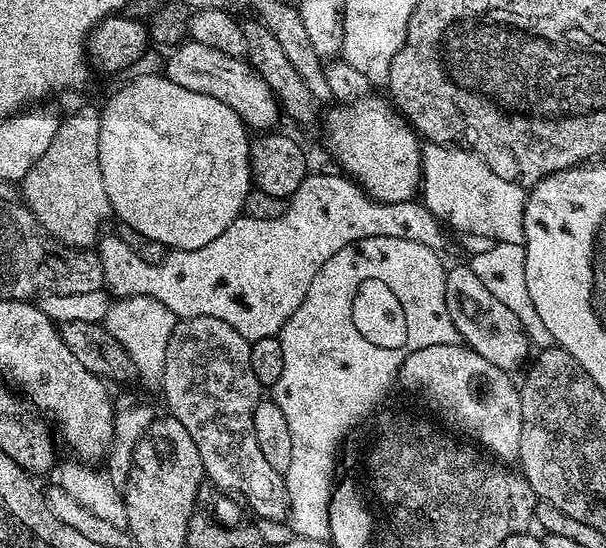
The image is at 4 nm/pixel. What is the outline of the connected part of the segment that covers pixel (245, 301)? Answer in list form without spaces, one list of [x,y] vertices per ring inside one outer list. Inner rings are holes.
[[[311,172],[300,187],[296,187],[294,194],[286,201],[286,209],[276,219],[240,216],[222,234],[216,235],[212,243],[204,243],[204,247],[195,249],[171,249],[162,261],[151,265],[144,263],[144,259],[133,253],[128,243],[117,235],[99,239],[96,252],[104,271],[102,284],[115,298],[128,297],[111,304],[104,328],[124,347],[134,365],[135,374],[146,386],[154,389],[161,386],[165,348],[178,319],[196,316],[222,319],[249,342],[277,337],[284,323],[288,323],[292,311],[304,303],[308,287],[312,287],[312,279],[316,279],[320,267],[324,267],[324,263],[328,263],[336,251],[348,247],[353,241],[365,237],[412,239],[412,243],[424,243],[424,247],[436,254],[443,252],[447,230],[421,200],[400,203],[376,201],[349,176],[334,173]]]

